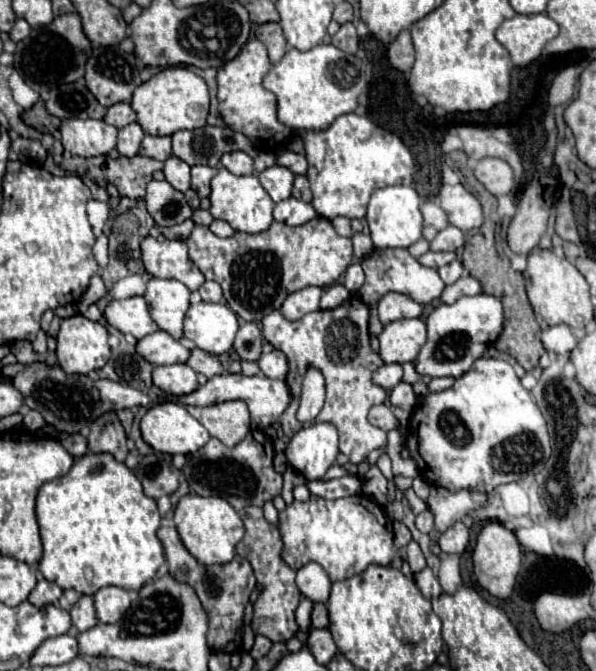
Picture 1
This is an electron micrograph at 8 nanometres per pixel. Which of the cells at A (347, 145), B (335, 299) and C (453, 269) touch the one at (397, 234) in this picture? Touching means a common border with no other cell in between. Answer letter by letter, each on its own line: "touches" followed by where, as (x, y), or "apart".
A: touches (381, 188)
B: apart
C: apart

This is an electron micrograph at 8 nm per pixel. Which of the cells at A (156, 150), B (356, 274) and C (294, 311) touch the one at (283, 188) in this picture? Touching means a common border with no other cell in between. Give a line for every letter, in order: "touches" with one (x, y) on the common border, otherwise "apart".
A: apart
B: apart
C: apart

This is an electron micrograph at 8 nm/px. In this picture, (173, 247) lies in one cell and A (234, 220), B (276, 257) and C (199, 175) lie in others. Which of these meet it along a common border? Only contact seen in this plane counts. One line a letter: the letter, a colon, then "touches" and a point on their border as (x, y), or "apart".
A: apart
B: touches (192, 260)
C: apart

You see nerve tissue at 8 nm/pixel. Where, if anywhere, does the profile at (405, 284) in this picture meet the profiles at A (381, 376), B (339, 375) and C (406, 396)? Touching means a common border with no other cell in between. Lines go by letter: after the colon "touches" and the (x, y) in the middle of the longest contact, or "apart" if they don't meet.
A: apart
B: touches (368, 310)
C: apart

